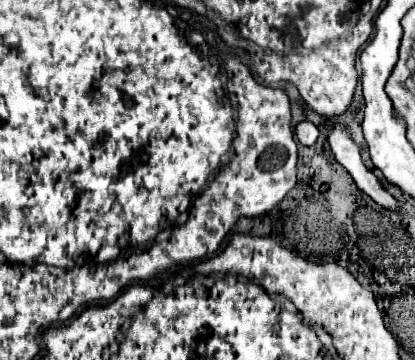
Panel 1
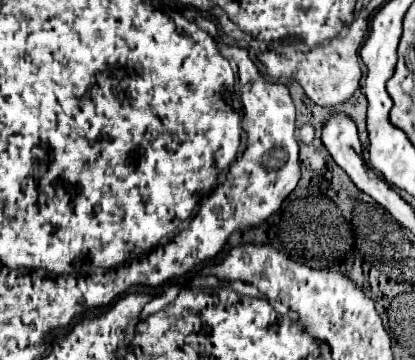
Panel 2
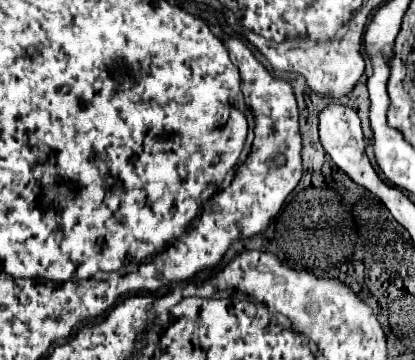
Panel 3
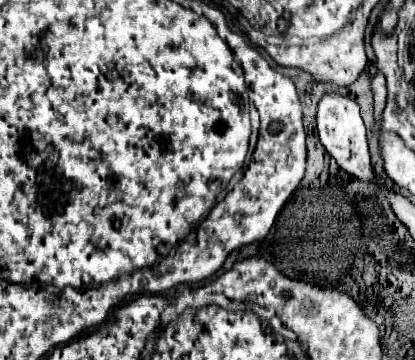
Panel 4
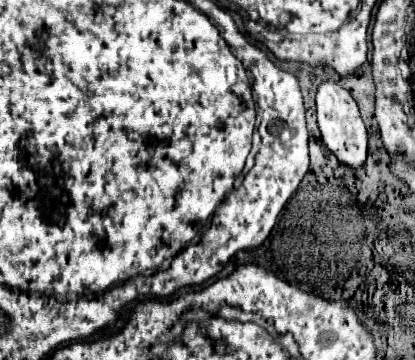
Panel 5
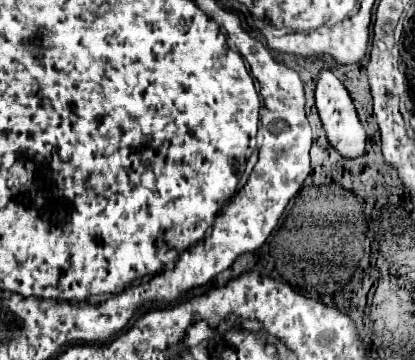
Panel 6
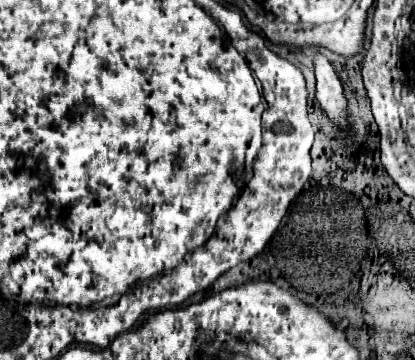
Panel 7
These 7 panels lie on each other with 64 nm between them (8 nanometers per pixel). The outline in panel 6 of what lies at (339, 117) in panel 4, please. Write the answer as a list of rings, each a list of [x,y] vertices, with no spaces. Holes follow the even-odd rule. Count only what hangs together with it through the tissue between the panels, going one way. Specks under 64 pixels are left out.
[[[324,68],[320,72],[320,80],[316,84],[316,108],[322,120],[322,128],[326,130],[328,144],[336,148],[344,158],[358,158],[364,154],[366,148],[366,130],[362,128],[356,108],[352,104],[352,98],[348,90],[342,86],[342,82],[332,74],[330,68]]]

